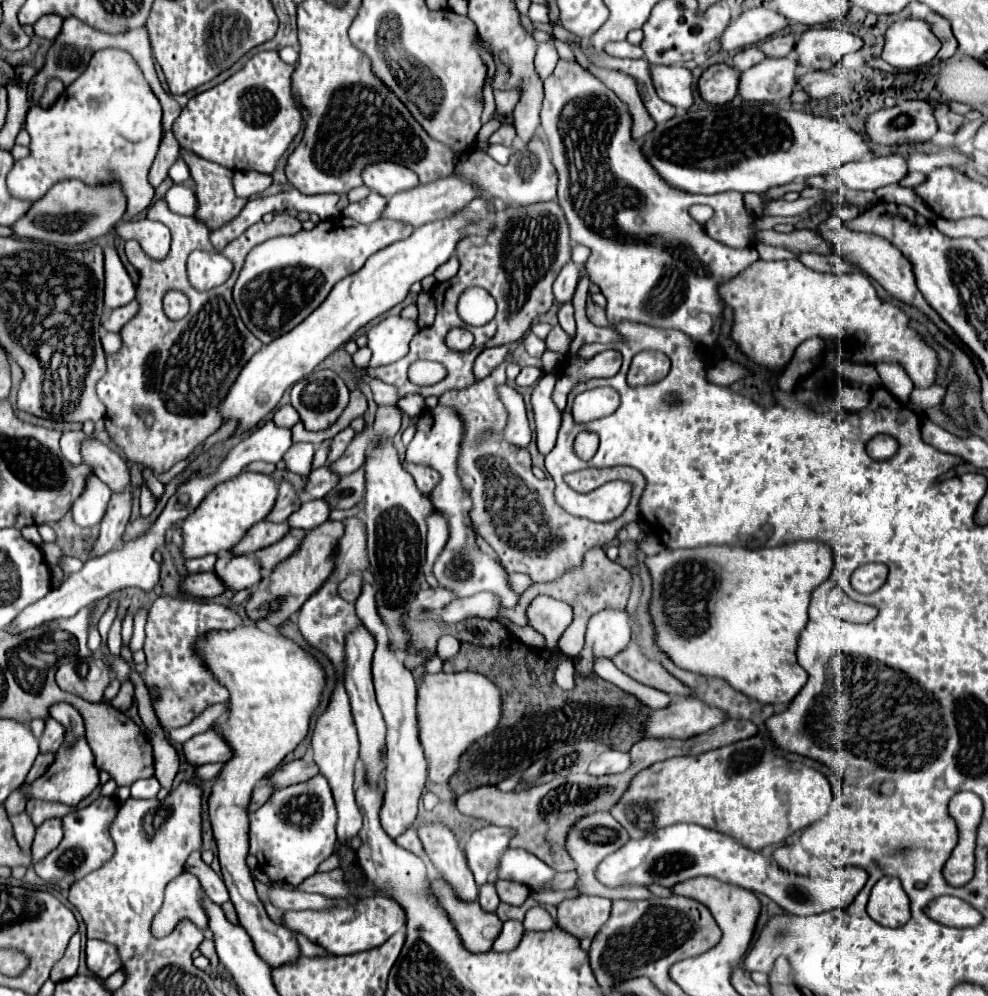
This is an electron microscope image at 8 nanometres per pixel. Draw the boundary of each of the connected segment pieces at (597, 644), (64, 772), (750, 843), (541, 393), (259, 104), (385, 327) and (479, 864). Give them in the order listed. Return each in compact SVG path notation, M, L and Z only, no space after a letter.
M602 610L588 620L586 642L574 658L580 678L592 678L596 658L612 658L630 644L630 626L626 610Z
M84 738L76 740L72 748L60 748L56 752L54 764L46 770L46 774L40 780L30 782L22 788L22 794L28 800L48 800L48 802L62 802L66 806L78 806L92 790L98 786L98 768L94 766L94 756Z
M752 736L698 756L668 758L664 762L652 764L646 770L640 770L632 778L620 802L612 806L610 814L624 826L630 838L644 838L646 834L652 834L676 822L692 822L704 828L712 828L720 834L726 834L748 850L762 850L818 822L822 816L828 814L832 802L834 794L826 776L804 764L798 762L792 764L786 762L784 758L778 758L772 752L772 746L762 736Z
M544 374L532 392L532 410L536 422L536 446L540 454L548 454L558 436L560 428L560 410L552 402L552 390L556 384L554 374Z
M258 52L246 62L246 66L240 72L230 76L226 82L188 100L180 118L172 126L172 132L178 144L230 170L256 170L262 174L272 174L278 158L286 152L292 138L302 128L300 110L296 108L290 94L292 72L294 72L294 66L282 62L278 52Z
M388 316L368 332L368 348L372 350L370 366L386 366L408 354L408 344L418 332L414 320L404 320L400 316Z
M484 826L476 830L470 840L464 846L466 862L470 872L474 874L474 880L478 886L486 884L496 868L500 854L508 848L508 842L512 838L512 828L500 828L500 826Z

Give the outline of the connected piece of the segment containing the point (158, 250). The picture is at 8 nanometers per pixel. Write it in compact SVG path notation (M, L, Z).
M132 220L120 222L116 226L116 234L122 240L136 240L140 242L142 250L152 256L154 260L164 260L170 248L170 232L164 224L152 220Z

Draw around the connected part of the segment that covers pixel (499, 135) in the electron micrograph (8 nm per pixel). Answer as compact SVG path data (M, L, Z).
M502 124L502 126L494 132L494 136L490 136L488 146L490 146L490 144L504 144L504 146L512 146L512 144L514 144L514 138L516 138L516 130L514 130L514 126Z

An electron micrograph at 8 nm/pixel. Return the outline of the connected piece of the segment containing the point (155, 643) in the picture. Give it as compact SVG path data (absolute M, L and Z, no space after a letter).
M160 596L152 604L148 612L146 642L144 642L148 666L142 678L148 690L150 688L158 690L158 696L150 698L154 714L164 730L186 726L194 720L194 716L204 712L208 706L228 700L228 690L214 680L214 676L204 668L202 660L196 656L194 642L204 638L210 630L232 630L238 624L240 618L232 608L214 602Z

